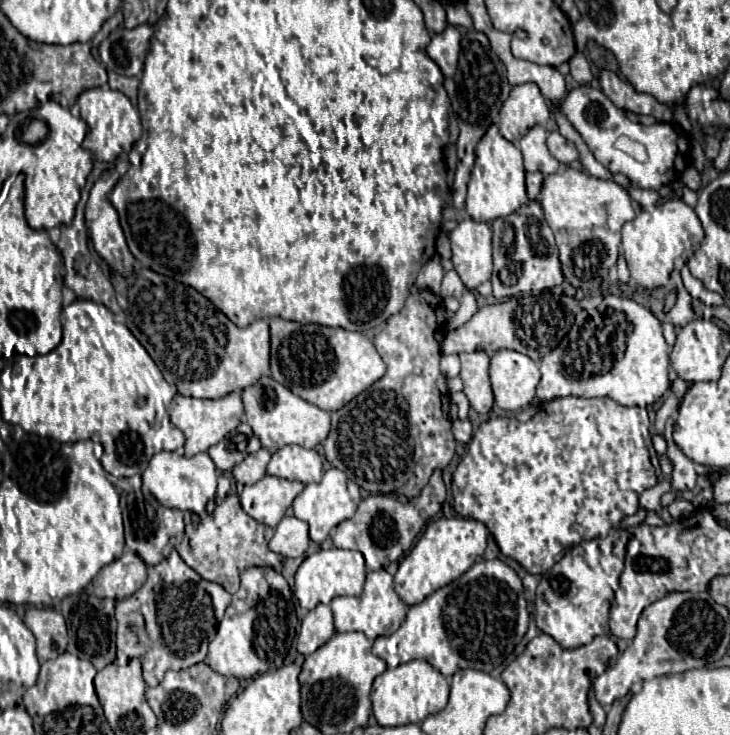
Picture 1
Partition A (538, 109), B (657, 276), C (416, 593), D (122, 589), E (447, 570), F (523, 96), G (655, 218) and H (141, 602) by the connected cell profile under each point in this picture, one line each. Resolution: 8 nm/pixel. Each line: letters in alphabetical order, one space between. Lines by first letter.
A F
B G
C E
D
H

